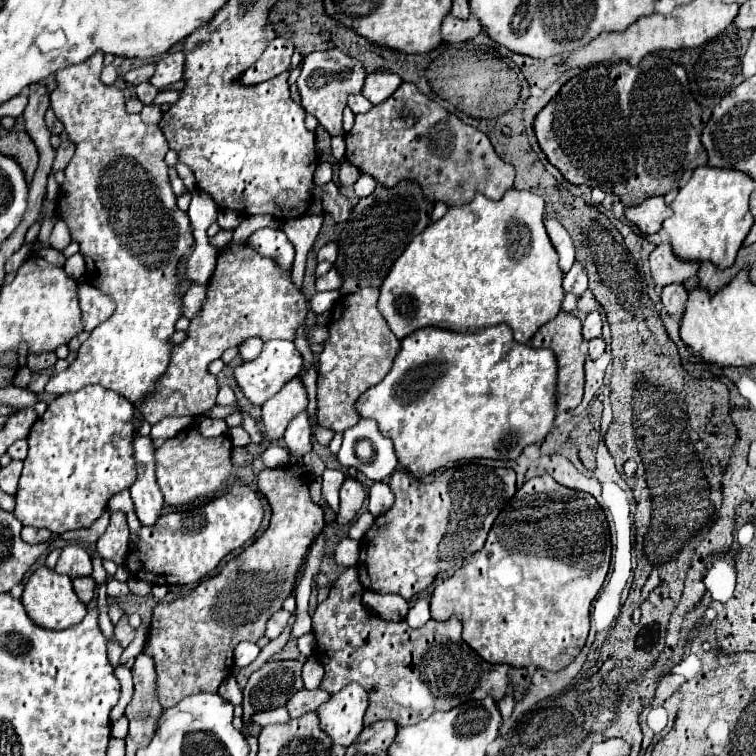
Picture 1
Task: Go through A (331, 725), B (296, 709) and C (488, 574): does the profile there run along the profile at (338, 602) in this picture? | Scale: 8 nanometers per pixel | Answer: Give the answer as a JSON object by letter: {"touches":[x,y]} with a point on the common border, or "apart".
{"A":{"touches":[352,682]},"B":{"touches":[325,690]},"C":{"touches":[466,642]}}

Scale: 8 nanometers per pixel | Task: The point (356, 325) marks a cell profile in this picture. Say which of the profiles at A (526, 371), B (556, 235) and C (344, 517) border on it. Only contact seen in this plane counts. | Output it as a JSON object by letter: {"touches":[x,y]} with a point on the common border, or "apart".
{"A":{"touches":[377,382]},"B":"apart","C":"apart"}

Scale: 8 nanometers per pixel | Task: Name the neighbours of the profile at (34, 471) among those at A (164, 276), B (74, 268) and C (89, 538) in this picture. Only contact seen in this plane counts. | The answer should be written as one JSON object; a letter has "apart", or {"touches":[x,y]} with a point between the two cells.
{"A":{"touches":[104,388]},"B":"apart","C":{"touches":[85,526]}}

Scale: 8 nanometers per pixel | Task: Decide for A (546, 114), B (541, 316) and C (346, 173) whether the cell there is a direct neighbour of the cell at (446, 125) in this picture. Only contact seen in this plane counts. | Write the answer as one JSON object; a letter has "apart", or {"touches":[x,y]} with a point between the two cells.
{"A":"apart","B":{"touches":[484,196]},"C":{"touches":[352,164]}}

